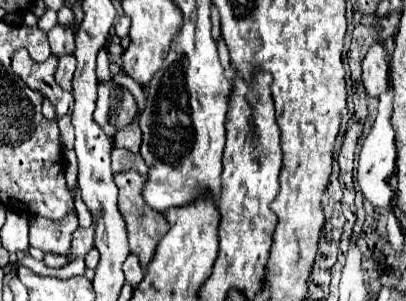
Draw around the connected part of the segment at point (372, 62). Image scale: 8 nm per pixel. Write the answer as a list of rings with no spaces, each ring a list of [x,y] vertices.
[[[375,43],[363,59],[363,85],[369,97],[377,97],[387,89],[389,67],[385,63],[383,43]]]

